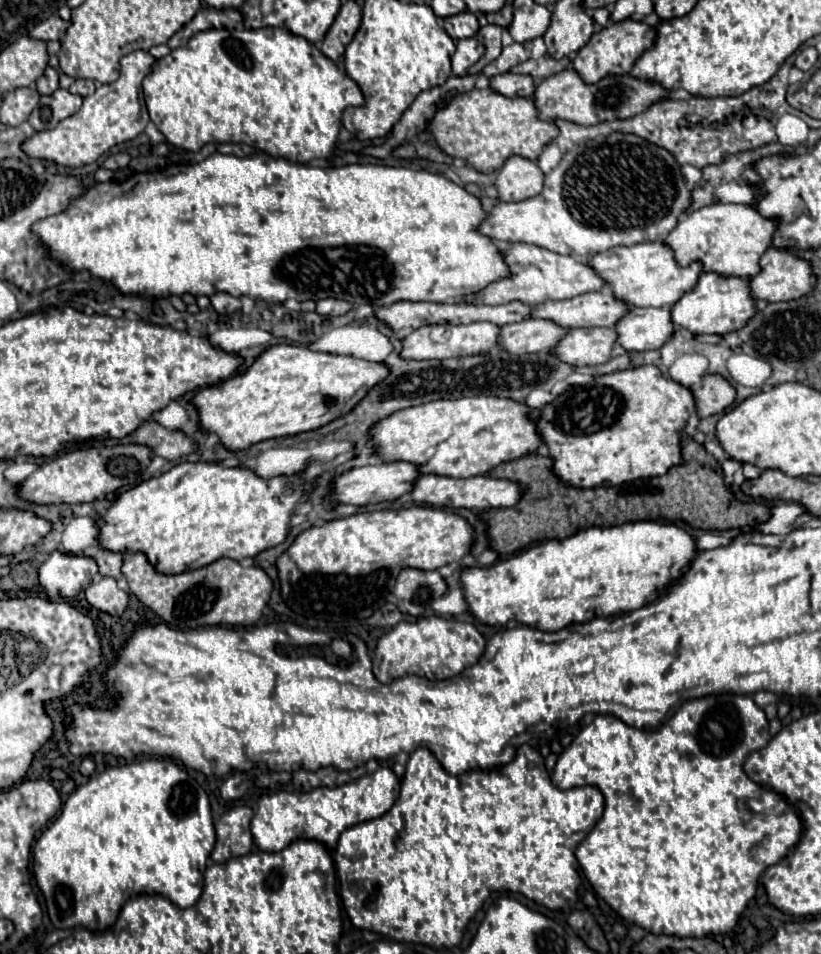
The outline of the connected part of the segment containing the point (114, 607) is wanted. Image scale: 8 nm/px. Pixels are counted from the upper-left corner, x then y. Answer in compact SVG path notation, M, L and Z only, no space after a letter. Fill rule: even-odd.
M96 576L94 582L86 588L86 600L90 606L110 616L122 616L128 606L128 592L120 590L114 578Z

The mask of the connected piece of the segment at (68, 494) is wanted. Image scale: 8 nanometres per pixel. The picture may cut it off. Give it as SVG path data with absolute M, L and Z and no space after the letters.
M128 444L128 446L116 446L116 448L86 448L86 450L74 450L64 456L58 456L54 460L44 462L36 472L32 472L28 478L18 482L18 496L22 500L30 500L34 504L62 504L62 502L94 502L102 500L102 496L116 492L122 486L130 486L132 482L128 478L118 478L108 474L106 462L114 456L134 456L136 460L150 460L152 452L146 446Z

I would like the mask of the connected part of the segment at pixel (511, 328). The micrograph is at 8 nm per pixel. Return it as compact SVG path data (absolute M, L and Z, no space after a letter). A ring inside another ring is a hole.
M522 320L518 324L506 324L500 328L498 346L506 352L514 354L530 354L540 352L540 340L546 340L546 346L554 346L560 338L564 338L568 330L550 322L550 320Z

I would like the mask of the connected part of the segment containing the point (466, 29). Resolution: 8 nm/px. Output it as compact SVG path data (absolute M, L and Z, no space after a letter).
M462 12L456 16L444 18L444 30L452 40L462 40L462 38L472 38L478 32L478 18L472 12Z

